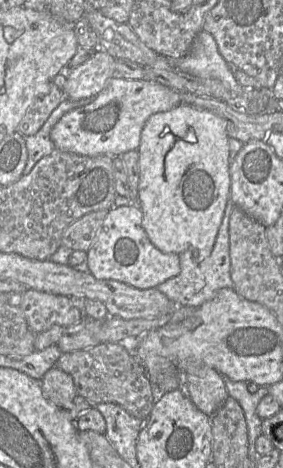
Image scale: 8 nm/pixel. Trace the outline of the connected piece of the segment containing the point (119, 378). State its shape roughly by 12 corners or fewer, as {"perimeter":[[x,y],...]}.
{"perimeter":[[118,343],[62,353],[90,405],[138,419],[154,405],[144,367]]}

